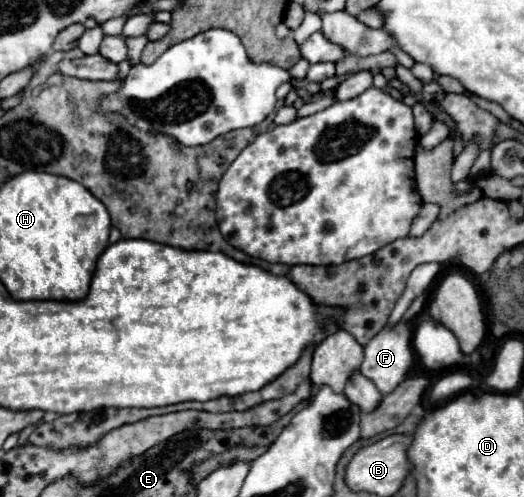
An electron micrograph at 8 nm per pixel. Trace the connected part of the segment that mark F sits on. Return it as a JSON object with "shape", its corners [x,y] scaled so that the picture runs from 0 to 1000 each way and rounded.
{"shape":[[[765,644],[754,656],[731,656],[731,664],[723,664],[723,672],[716,672],[697,692],[697,716],[685,744],[693,757],[712,765],[712,773],[723,781],[727,793],[750,789],[792,736],[792,708],[784,696],[784,676],[788,676],[788,648]]]}

